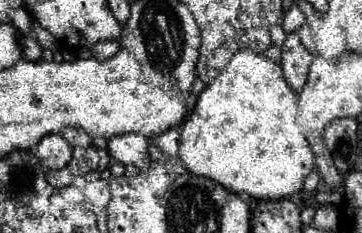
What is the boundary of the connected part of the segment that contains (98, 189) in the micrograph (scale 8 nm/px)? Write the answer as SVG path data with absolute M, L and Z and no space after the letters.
M93 180L87 182L85 186L85 196L87 200L95 206L95 208L105 208L111 200L111 192L109 192L109 182L107 180Z

